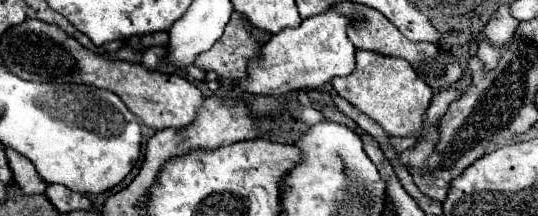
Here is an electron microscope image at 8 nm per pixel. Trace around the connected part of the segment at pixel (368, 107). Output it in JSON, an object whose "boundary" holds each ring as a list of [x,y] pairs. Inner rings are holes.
{"boundary":[[[356,50],[356,68],[346,78],[334,78],[332,88],[350,104],[378,122],[388,136],[414,136],[422,130],[426,110],[432,102],[432,90],[416,76],[402,58],[390,58],[368,50]]]}

